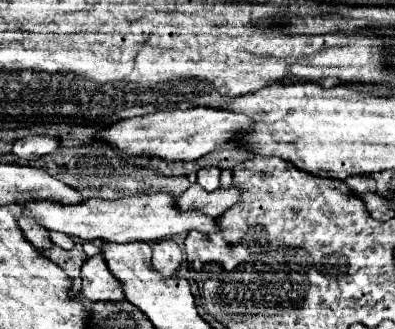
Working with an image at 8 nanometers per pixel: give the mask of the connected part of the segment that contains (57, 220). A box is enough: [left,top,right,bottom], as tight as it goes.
[25,192,219,244]

